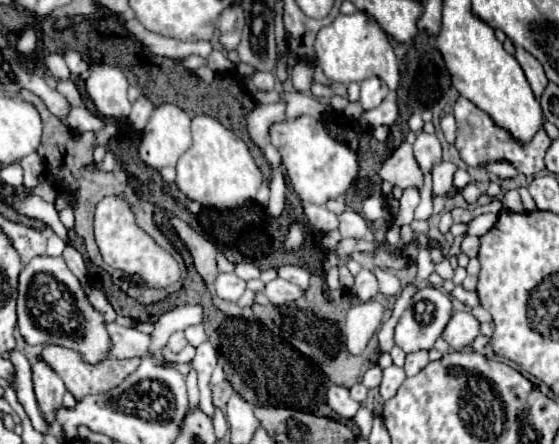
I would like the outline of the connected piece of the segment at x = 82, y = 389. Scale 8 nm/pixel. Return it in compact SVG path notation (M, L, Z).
M44 346L44 350L40 352L40 358L64 380L66 390L76 400L82 400L88 394L104 394L108 390L114 390L140 364L140 360L116 360L116 358L106 360L106 364L94 364L94 366L92 364L82 364L82 358L78 356L78 352L70 352L70 348L58 348L58 346Z

